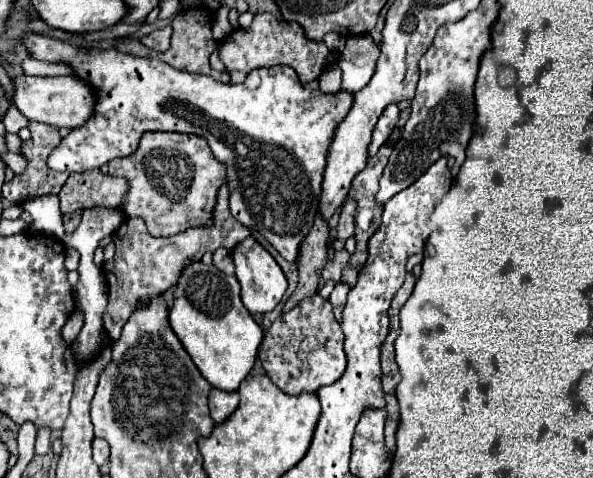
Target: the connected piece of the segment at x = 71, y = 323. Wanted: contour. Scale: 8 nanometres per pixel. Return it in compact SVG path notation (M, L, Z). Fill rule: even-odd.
M77 310L77 312L73 312L73 314L69 316L67 324L63 326L63 336L65 336L65 340L67 340L67 342L73 342L73 340L77 338L77 334L81 332L81 328L83 328L83 312Z

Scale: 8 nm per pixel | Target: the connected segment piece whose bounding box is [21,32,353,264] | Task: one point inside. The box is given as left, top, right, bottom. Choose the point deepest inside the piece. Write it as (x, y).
(284, 129)

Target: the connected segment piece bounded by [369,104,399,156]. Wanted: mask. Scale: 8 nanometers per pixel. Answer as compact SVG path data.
M391 104L383 110L381 118L377 120L377 124L373 128L373 136L371 136L371 144L369 144L369 156L375 156L377 150L385 144L385 140L389 138L391 130L397 124L397 118L399 118L399 108L395 104Z

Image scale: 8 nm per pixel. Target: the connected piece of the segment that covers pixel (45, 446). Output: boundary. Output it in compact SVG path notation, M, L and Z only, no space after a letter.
M41 428L41 430L37 432L37 442L35 442L35 454L37 454L37 456L45 456L45 454L49 452L49 448L51 448L49 436L51 436L49 428Z

